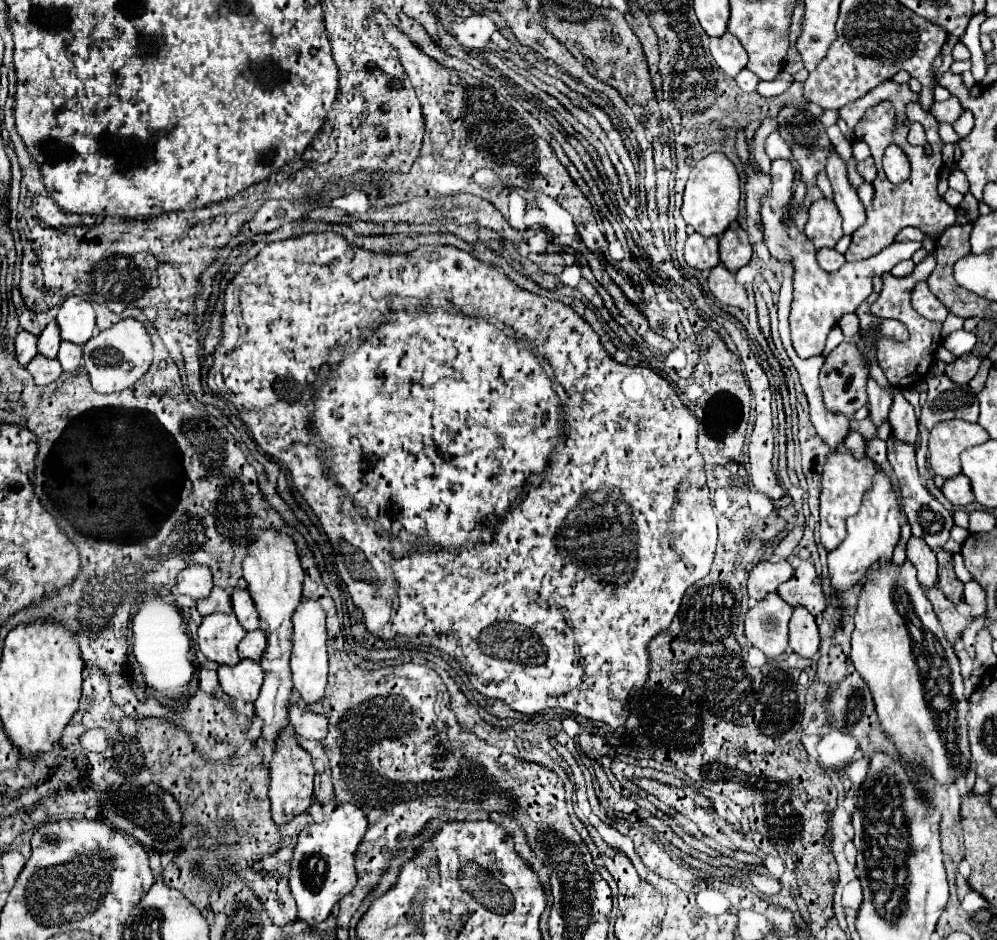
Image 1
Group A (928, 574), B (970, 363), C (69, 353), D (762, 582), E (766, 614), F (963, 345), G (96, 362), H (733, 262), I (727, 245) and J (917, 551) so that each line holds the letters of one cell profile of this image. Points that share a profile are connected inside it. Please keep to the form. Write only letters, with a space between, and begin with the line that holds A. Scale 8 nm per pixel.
A J
B
C
D
E
F
G
H I

